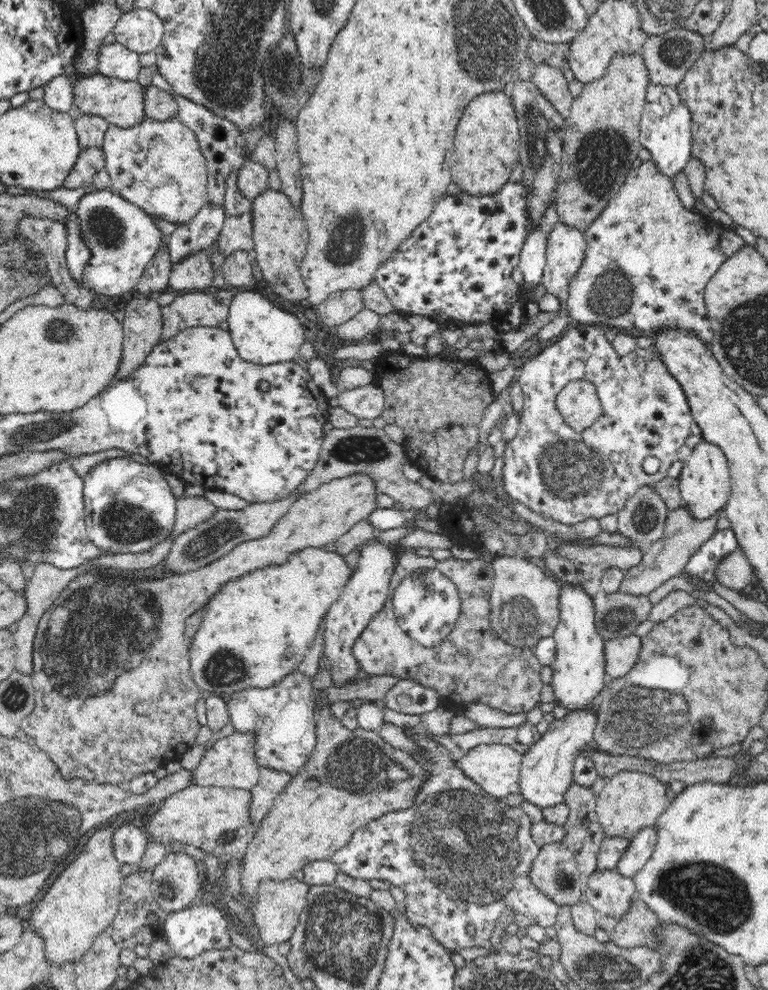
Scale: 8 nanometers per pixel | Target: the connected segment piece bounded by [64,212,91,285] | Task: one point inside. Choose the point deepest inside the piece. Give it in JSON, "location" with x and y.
{"location":[77,256]}

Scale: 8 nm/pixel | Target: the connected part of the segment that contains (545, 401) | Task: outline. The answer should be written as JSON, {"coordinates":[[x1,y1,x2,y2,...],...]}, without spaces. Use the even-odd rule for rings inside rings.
{"coordinates":[[575,324,556,343,519,365,517,380,522,389,523,412,516,436,505,446,502,491,544,518,563,525,573,526,587,519,599,521,606,515,616,515,640,488,654,486,667,476,669,468,679,460,678,449,691,434,693,416,686,395,656,350,638,348,621,357,604,334,604,330,594,328,593,324],[572,380,594,383,603,406,600,418,584,432,563,423,557,409,558,393],[647,457,656,457,660,461,660,470,656,474,644,472,643,462]]}

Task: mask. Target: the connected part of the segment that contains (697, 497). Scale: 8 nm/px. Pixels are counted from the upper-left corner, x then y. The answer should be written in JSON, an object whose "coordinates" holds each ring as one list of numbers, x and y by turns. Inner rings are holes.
{"coordinates":[[702,441,692,449,692,454,683,464,679,480,679,492,683,506,688,509,691,518,695,520,708,520,718,511,724,510,728,504,731,492,731,477,725,455,720,447]]}

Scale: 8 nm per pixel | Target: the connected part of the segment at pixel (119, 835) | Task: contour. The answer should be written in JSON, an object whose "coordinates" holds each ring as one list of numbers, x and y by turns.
{"coordinates":[[131,824,117,827,112,832,112,850,120,864,137,867,144,856,147,843,144,831]]}

